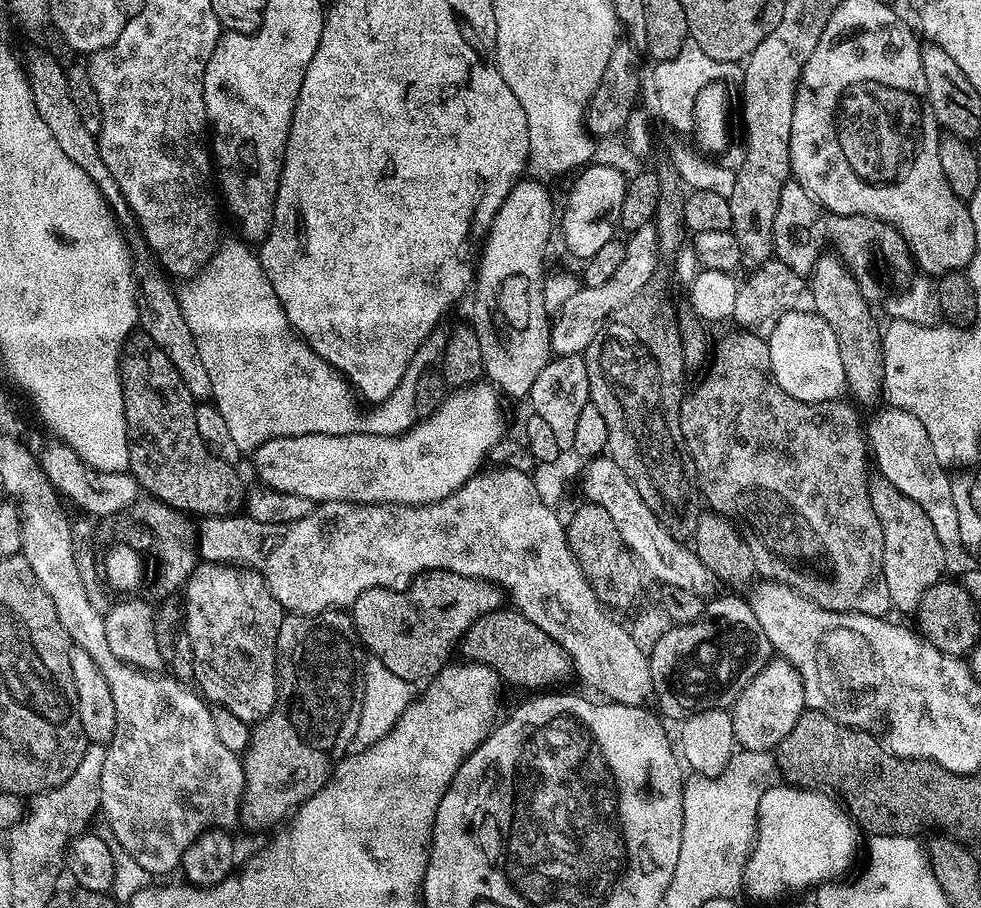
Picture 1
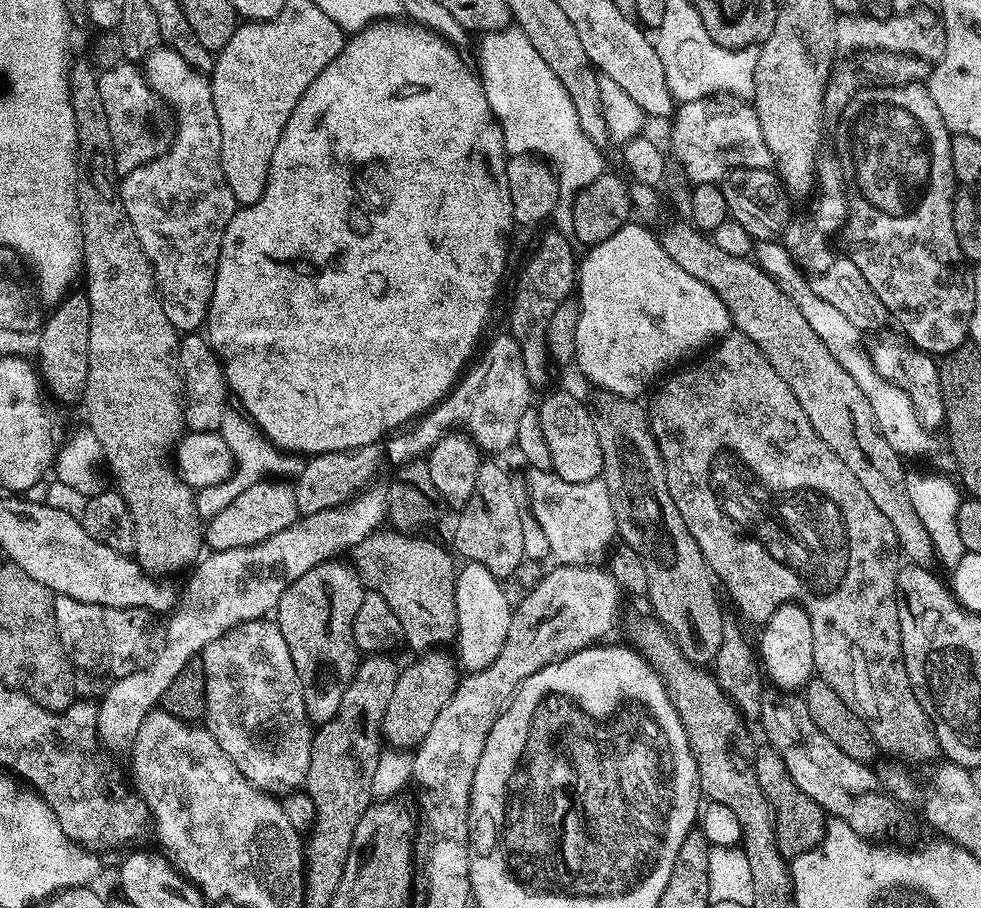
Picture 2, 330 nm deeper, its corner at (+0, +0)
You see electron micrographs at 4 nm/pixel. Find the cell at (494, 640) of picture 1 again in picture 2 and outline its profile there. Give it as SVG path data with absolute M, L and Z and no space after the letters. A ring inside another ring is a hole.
M425 653L416 658L416 662L401 671L398 682L394 686L394 694L390 697L390 706L384 711L382 736L393 744L396 750L412 750L419 746L430 734L430 726L434 726L434 718L442 714L442 706L450 702L458 683L458 664L443 653Z

